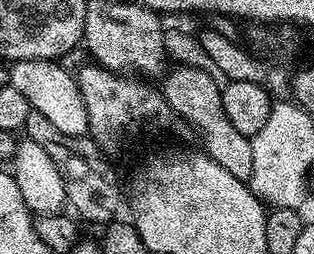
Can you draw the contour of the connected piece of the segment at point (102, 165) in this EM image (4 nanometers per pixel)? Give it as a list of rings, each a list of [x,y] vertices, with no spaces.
[[[34,109],[30,116],[26,116],[23,133],[34,140],[34,144],[40,145],[46,151],[46,156],[50,156],[50,160],[54,160],[62,176],[62,184],[68,197],[67,205],[73,206],[81,219],[84,217],[88,222],[108,224],[117,217],[116,209],[122,206],[122,186],[116,183],[116,170],[108,163],[111,161],[91,137],[66,136],[58,132],[58,128],[54,128],[54,124],[50,124],[50,120],[42,116],[42,112]]]

